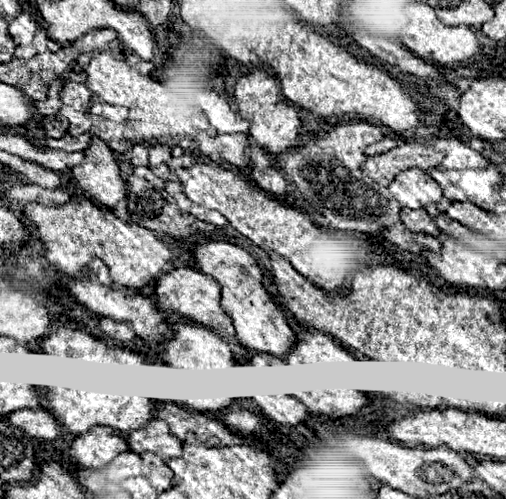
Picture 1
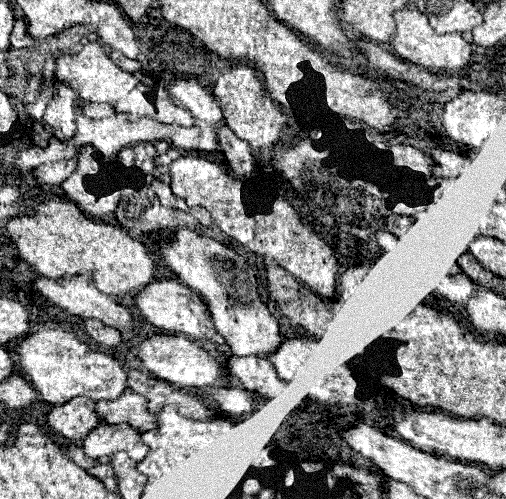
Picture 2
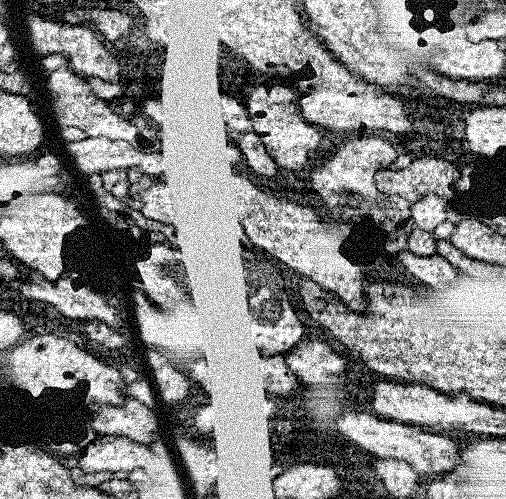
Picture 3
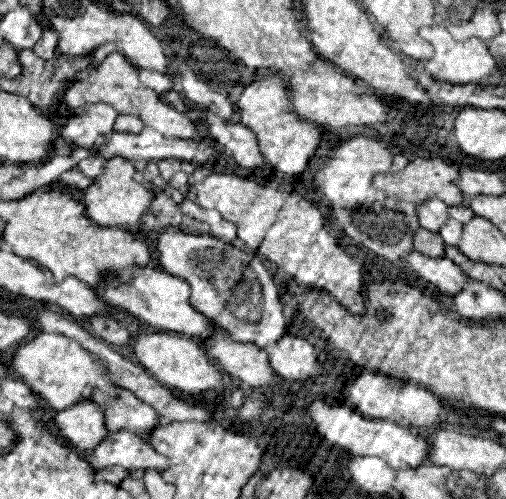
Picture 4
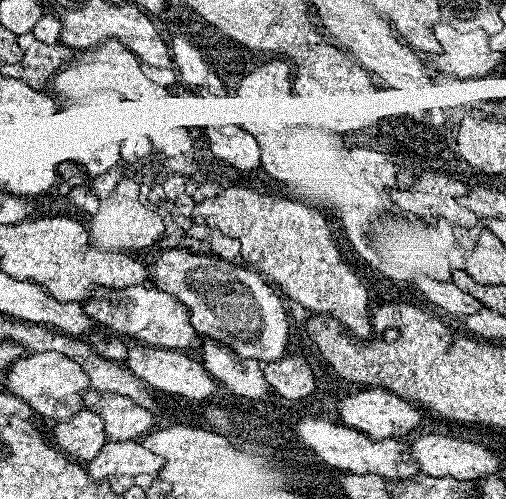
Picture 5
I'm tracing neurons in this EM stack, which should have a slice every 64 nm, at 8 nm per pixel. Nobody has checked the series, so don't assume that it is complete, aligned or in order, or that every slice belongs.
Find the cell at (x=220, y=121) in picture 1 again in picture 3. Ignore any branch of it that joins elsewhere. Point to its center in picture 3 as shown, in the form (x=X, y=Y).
(x=233, y=111)

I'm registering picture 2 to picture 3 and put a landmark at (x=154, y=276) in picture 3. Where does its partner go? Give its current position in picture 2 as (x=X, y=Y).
(x=185, y=259)

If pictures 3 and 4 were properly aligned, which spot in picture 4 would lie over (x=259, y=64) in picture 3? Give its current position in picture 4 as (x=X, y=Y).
(x=246, y=64)

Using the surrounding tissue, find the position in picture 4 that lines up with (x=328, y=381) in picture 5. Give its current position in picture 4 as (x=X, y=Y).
(x=325, y=356)

